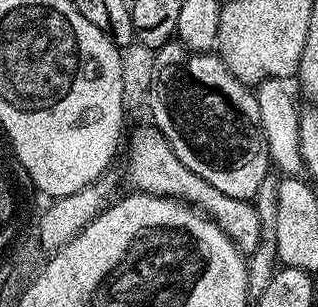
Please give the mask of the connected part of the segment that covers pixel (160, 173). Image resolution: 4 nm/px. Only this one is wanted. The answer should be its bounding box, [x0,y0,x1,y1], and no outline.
[125,123,261,254]

